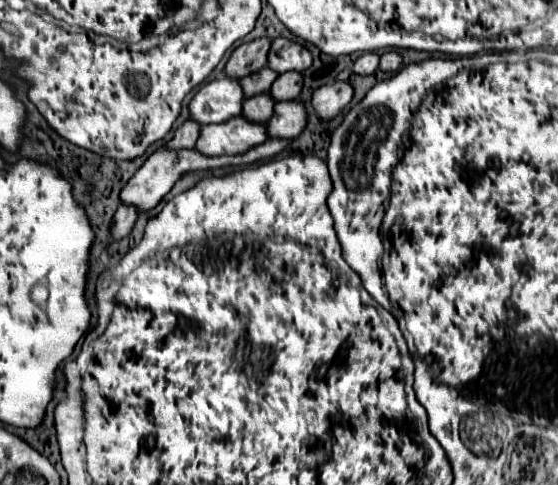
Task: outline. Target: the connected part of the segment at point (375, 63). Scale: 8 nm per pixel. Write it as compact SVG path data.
M363 53L353 65L353 73L371 75L377 71L377 67L379 67L379 53Z

